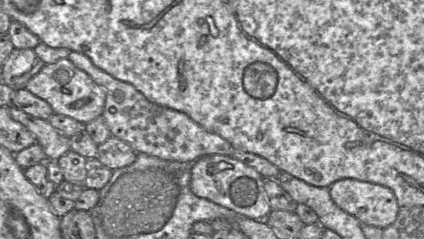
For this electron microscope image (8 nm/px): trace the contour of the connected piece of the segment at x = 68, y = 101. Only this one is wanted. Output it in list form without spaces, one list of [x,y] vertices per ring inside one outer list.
[[[68,58],[43,65],[42,69],[26,83],[25,88],[45,100],[51,106],[53,113],[66,115],[83,124],[87,124],[103,114],[105,90]]]

